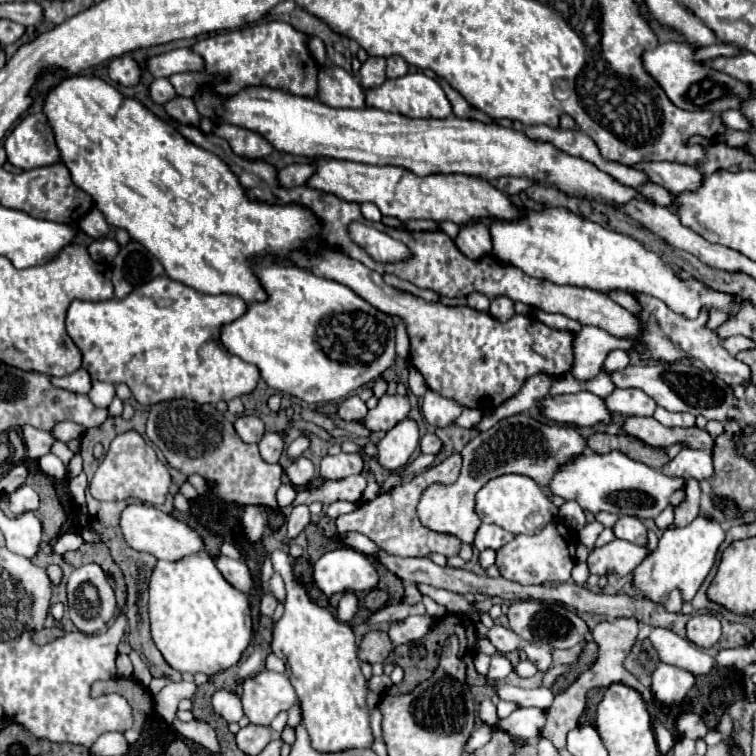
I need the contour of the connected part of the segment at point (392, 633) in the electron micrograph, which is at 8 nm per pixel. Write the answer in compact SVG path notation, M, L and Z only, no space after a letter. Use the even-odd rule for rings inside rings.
M410 616L402 620L400 624L392 624L388 630L388 636L394 646L398 644L408 644L412 640L422 638L430 628L432 628L432 618L430 616Z

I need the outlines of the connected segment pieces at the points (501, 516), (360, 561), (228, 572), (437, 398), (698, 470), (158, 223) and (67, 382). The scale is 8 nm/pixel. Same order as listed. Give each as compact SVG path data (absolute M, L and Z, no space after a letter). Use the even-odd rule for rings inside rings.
M504 474L486 482L476 494L476 514L482 522L492 522L512 534L536 534L558 516L558 508L542 492L542 488L528 476Z
M352 548L330 550L314 564L314 584L328 598L350 588L370 591L377 586L379 576L367 558Z
M220 556L216 560L216 566L218 566L218 570L222 572L222 576L226 578L228 584L232 584L236 590L240 590L244 594L250 594L252 576L250 576L250 570L244 564L244 560L232 560L228 556Z
M428 388L428 392L424 394L424 402L422 402L422 414L426 418L426 422L430 426L436 428L448 428L454 424L454 420L462 414L462 406L456 400L444 398L440 394L436 394L434 390Z
M684 448L682 452L678 452L670 464L666 466L666 474L668 476L676 476L676 478L696 478L696 480L704 480L710 478L714 474L712 468L712 456L706 450L694 450L694 448Z
M68 76L64 80L60 80L44 98L44 106L42 106L46 118L48 118L48 124L52 128L52 134L54 134L54 140L56 140L56 146L58 146L58 152L60 152L60 162L68 168L70 176L72 176L72 182L84 190L86 194L92 196L94 204L98 206L98 210L104 214L106 222L110 226L116 226L116 228L124 228L130 238L134 242L140 242L144 248L148 248L158 260L160 264L164 266L166 270L166 276L176 280L176 282L184 282L186 286L192 286L196 292L202 292L202 294L234 294L234 296L240 296L242 300L246 302L260 302L260 300L266 300L266 292L264 288L260 286L258 278L254 276L252 272L252 258L258 256L258 254L266 254L268 258L274 258L278 262L282 262L292 250L298 250L298 248L304 248L304 246L310 246L310 248L320 248L324 242L320 242L318 238L318 232L320 232L320 226L318 226L318 218L304 206L300 204L288 204L288 206L270 206L270 204L264 204L264 202L250 202L244 188L240 186L238 178L232 174L232 170L212 152L188 142L174 126L170 126L168 122L160 120L156 114L152 114L142 102L134 100L134 98L128 98L124 96L120 90L116 90L112 84L96 78L96 76Z
M76 370L72 374L66 374L62 378L52 378L52 384L58 386L58 388L64 388L64 390L70 390L70 392L78 392L78 394L88 394L90 390L90 376L86 370Z

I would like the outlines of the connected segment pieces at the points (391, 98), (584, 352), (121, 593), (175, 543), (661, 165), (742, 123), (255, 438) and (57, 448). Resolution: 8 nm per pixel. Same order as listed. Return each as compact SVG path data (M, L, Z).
M414 72L414 74L394 78L394 80L384 80L378 88L366 90L366 106L378 108L384 112L404 114L408 118L448 118L452 116L452 108L450 108L450 102L444 90L434 78L426 76L424 72Z
M584 326L580 332L576 332L576 342L574 346L574 364L572 364L572 374L578 380L590 380L602 370L602 362L606 354L614 348L622 350L632 350L636 344L620 340L596 326Z
M100 542L100 544L82 544L78 550L74 552L66 552L62 554L64 562L70 564L70 566L82 566L82 564L98 564L104 574L108 576L110 580L110 586L112 590L116 592L116 600L118 600L118 606L122 608L124 602L126 602L126 584L124 584L124 576L122 576L122 570L116 566L116 562L112 560L108 548Z
M130 504L122 512L120 518L120 528L124 532L124 538L130 548L138 552L148 552L156 556L158 560L170 560L178 562L180 558L186 558L188 554L200 554L204 552L204 542L196 530L192 530L188 524L172 518L166 512L156 510L154 506L148 504Z
M638 162L632 168L644 172L652 182L664 186L672 194L684 190L696 190L702 182L702 174L698 168L678 162Z
M724 110L720 112L720 120L734 130L752 130L750 122L744 118L744 114L740 110Z
M246 414L246 416L238 416L234 422L234 430L236 434L250 444L258 444L260 438L264 436L264 424L258 416L254 414Z
M56 440L50 450L51 453L58 456L60 459L65 459L65 465L71 460L73 453L63 442Z

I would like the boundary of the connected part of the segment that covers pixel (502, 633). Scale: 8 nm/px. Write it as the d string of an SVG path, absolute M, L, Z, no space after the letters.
M480 622L476 624L476 628L478 628L478 636L480 636L480 638L488 638L488 640L498 648L500 654L508 654L508 652L512 652L512 650L518 650L520 644L522 644L522 640L520 640L510 628L504 628L504 626L486 628L486 626L480 624Z

